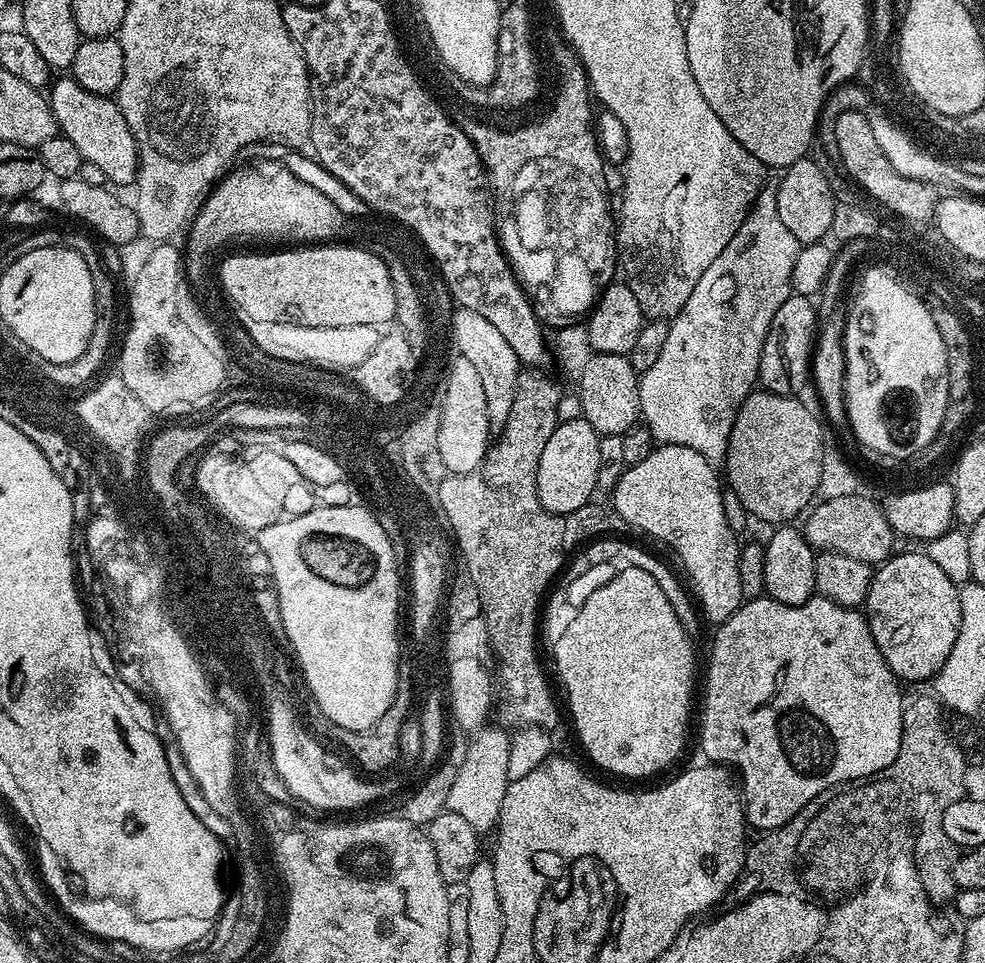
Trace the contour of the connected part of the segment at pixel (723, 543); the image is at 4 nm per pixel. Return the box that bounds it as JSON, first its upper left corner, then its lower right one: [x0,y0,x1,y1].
[610,444,745,626]

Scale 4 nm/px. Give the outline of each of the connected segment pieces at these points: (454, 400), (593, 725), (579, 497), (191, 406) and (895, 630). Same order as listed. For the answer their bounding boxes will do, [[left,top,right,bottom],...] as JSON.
[[438,358,490,476],[554,567,696,776],[538,418,601,516],[124,242,226,417],[863,550,962,682]]

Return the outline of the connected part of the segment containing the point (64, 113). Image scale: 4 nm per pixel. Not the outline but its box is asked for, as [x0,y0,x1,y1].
[46,78,140,185]

